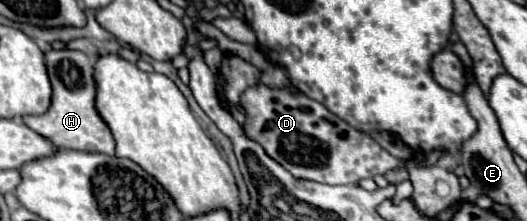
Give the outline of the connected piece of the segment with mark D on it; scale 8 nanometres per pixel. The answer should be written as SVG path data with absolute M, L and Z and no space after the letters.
M258 82L240 94L240 106L246 114L246 122L242 124L244 134L258 142L264 152L294 178L330 186L358 184L362 178L374 178L406 166L404 160L392 156L368 134L362 134L336 118L324 104L300 92L294 94L288 86L270 88L264 82Z

